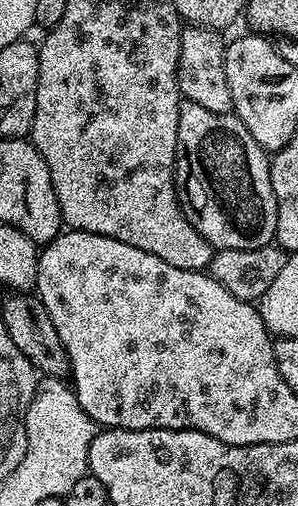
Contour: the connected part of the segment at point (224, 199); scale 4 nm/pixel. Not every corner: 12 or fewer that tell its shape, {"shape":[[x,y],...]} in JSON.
{"shape":[[179,105],[185,218],[216,249],[274,241],[269,156],[238,116]]}

